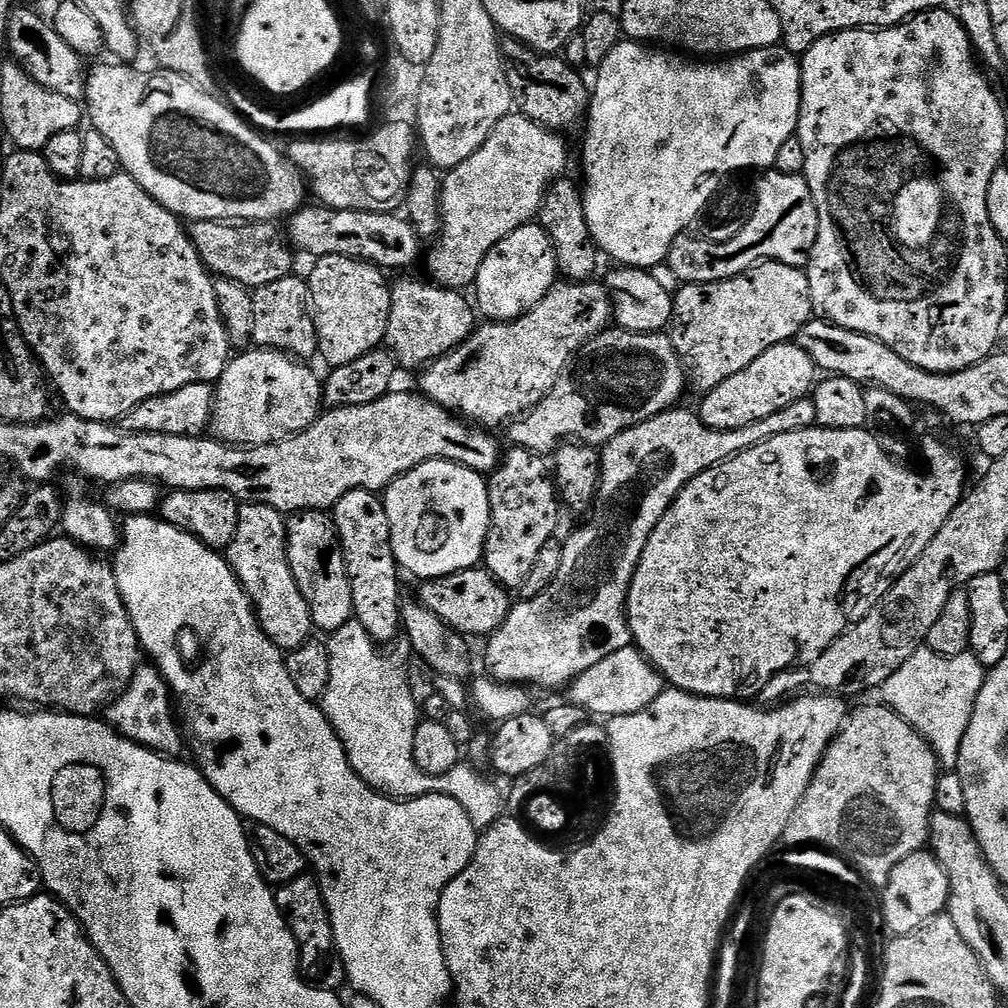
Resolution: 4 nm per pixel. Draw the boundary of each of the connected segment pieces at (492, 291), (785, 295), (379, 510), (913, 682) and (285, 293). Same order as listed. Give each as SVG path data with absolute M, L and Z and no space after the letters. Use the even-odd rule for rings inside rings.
M536 222L523 224L514 234L506 234L506 238L482 258L474 285L474 304L485 321L517 320L538 306L557 282L556 256L552 253L548 232Z
M773 260L751 265L742 274L719 280L717 284L686 284L679 290L681 292L677 291L672 301L672 345L688 367L686 376L691 387L693 384L700 394L711 392L731 375L745 370L771 347L795 341L814 316L807 271Z
M359 488L350 490L338 498L338 502L330 509L330 519L334 529L335 539L338 541L338 552L342 557L342 571L348 582L348 589L352 595L352 614L355 623L361 624L368 637L377 645L384 646L387 640L398 636L401 627L398 603L396 604L396 572L398 565L392 557L392 543L388 533L388 519L384 513L383 499L375 492L367 492Z
M926 646L917 648L886 682L878 689L879 699L885 708L891 708L922 737L936 753L939 767L955 769L962 738L966 734L968 719L976 696L982 690L986 669L971 651L957 656L939 656Z
M293 274L278 282L270 282L266 286L252 292L251 343L256 348L267 348L274 352L283 352L293 358L308 358L317 351L316 331L312 322L312 313L308 310L308 286L299 275Z

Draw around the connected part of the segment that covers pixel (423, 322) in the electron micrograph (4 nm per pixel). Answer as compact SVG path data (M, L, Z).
M400 280L391 285L392 305L384 344L401 369L427 368L447 352L453 352L478 327L477 313L463 291L441 288L434 282L424 280Z

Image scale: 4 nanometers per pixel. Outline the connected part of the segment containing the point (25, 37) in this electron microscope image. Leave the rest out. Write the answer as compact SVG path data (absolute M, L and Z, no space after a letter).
M22 10L9 19L9 24L4 29L4 35L8 40L8 46L14 57L18 58L17 63L25 73L36 84L44 89L50 90L52 93L62 94L63 97L69 97L71 100L79 101L84 95L84 74L80 72L80 58L76 52L66 48L62 38L58 38L51 29L51 23L44 17L36 16L28 10Z

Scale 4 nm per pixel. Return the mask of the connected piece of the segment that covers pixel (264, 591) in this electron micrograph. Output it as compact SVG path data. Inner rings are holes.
M240 504L232 539L228 541L226 559L237 585L252 599L251 607L264 636L277 648L298 648L311 637L308 635L313 635L308 607L296 588L288 565L286 524L281 513L261 504Z

